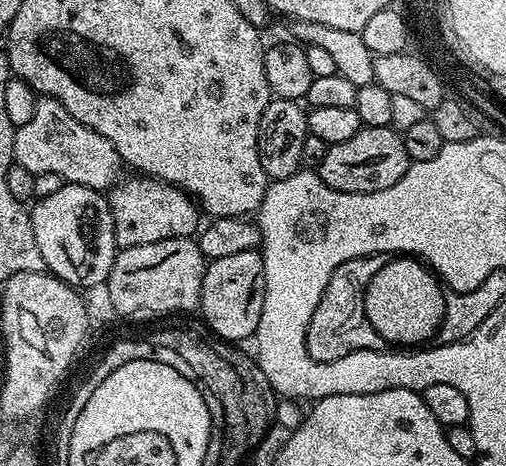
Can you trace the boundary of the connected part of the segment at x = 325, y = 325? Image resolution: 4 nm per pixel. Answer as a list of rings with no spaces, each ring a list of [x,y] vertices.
[[[371,254],[365,258],[355,258],[339,263],[329,273],[328,283],[318,300],[318,308],[314,308],[314,316],[303,327],[306,332],[306,352],[314,356],[319,362],[330,360],[342,360],[342,356],[350,356],[354,352],[354,340],[356,342],[370,342],[372,338],[362,334],[364,338],[354,338],[360,334],[352,334],[358,324],[365,326],[367,323],[366,308],[364,307],[364,293],[371,277],[384,265],[385,255]]]

